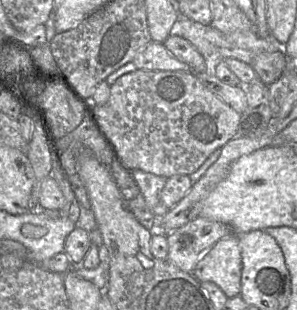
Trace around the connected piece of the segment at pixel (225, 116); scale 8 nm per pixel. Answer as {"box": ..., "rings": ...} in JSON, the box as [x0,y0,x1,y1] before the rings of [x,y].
{"box":[93,69,241,178],"rings":[[[137,69],[111,86],[107,103],[94,105],[93,119],[124,168],[169,178],[176,174],[192,174],[214,150],[237,136],[240,117],[241,114],[204,86],[193,72]]]}

